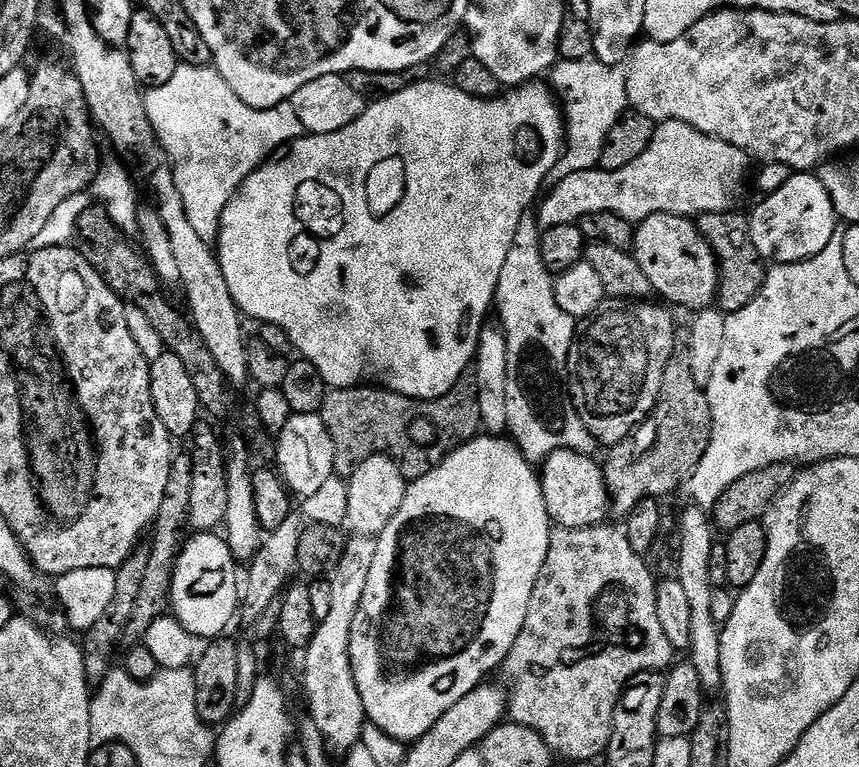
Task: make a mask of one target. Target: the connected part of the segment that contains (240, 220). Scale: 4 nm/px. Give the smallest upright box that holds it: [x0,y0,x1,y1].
[214,78,566,400]

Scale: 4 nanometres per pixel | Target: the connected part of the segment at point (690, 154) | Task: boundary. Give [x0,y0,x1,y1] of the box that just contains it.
[538,120,750,229]

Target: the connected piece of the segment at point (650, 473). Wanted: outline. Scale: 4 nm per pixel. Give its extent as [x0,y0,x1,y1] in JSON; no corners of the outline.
[604,345,712,518]

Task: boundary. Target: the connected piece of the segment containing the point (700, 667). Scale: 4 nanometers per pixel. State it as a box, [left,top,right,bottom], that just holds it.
[675,506,722,690]

